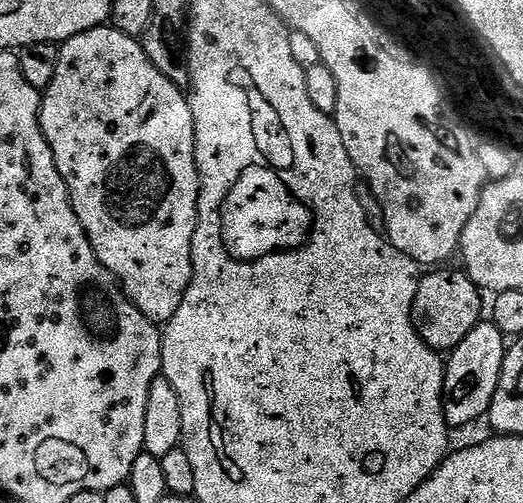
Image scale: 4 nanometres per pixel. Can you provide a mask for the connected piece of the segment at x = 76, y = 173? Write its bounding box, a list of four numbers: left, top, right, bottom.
[40,25,200,325]

